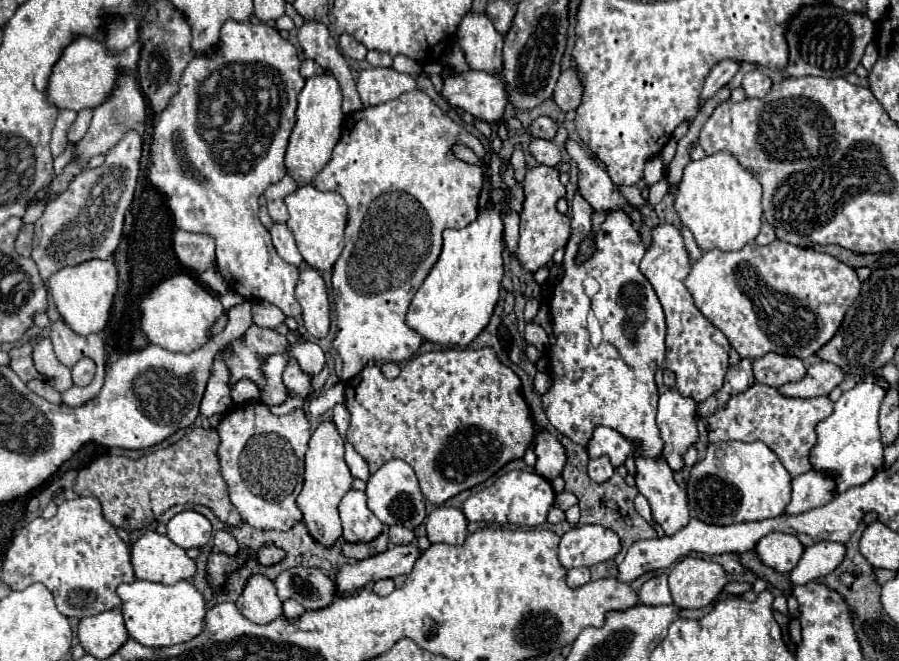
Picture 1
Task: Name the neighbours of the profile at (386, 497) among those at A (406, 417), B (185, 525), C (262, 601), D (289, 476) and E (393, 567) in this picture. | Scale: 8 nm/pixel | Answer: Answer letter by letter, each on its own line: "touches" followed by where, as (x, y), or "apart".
A: touches (411, 468)
B: apart
C: apart
D: apart
E: apart

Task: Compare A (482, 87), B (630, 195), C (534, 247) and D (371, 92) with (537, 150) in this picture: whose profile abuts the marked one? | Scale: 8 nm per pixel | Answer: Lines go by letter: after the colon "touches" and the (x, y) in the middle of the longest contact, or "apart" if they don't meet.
A: apart
B: apart
C: touches (548, 165)
D: apart

